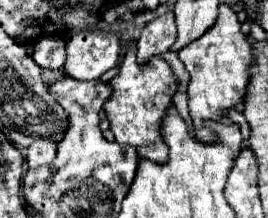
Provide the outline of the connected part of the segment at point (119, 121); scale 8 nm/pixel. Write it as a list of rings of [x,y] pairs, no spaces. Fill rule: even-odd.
[[[129,41],[127,53],[119,67],[119,75],[109,81],[109,87],[113,87],[113,93],[103,105],[103,109],[107,111],[107,119],[111,121],[111,131],[115,135],[115,141],[121,145],[137,147],[143,159],[165,163],[167,145],[161,139],[159,123],[161,117],[165,115],[165,109],[171,105],[173,93],[177,91],[177,79],[171,67],[161,57],[157,59],[153,57],[151,61],[139,65],[135,61],[135,41]]]

